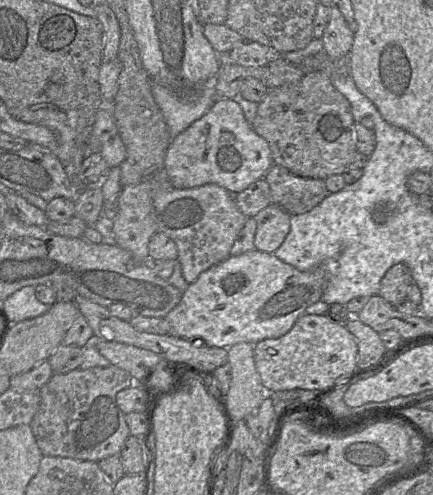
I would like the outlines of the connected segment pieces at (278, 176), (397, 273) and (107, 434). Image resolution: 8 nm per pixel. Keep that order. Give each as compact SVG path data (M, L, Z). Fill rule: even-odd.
M277 164L271 166L264 179L269 185L271 204L281 207L290 215L299 215L311 210L329 193L324 180L295 175Z
M404 263L390 267L383 276L379 296L391 305L397 305L407 297L409 287L413 284L410 269Z
M109 365L55 374L40 388L40 405L30 426L44 456L98 462L119 454L130 436L125 414L116 403L119 391L135 384L125 370Z

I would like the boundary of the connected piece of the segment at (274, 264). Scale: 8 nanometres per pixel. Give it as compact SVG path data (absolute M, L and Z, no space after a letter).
M253 249L240 255L230 255L219 264L203 271L196 281L182 292L180 302L164 320L169 326L169 335L174 337L219 348L229 348L241 342L255 344L286 334L296 320L305 314L308 306L321 300L326 285L327 273L323 267L301 271L274 254Z

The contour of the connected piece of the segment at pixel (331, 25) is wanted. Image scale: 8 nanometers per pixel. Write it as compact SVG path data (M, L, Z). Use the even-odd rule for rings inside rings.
M334 4L330 6L330 13L324 33L321 37L324 52L332 61L348 57L353 44L354 32L349 28L347 21L339 8Z

